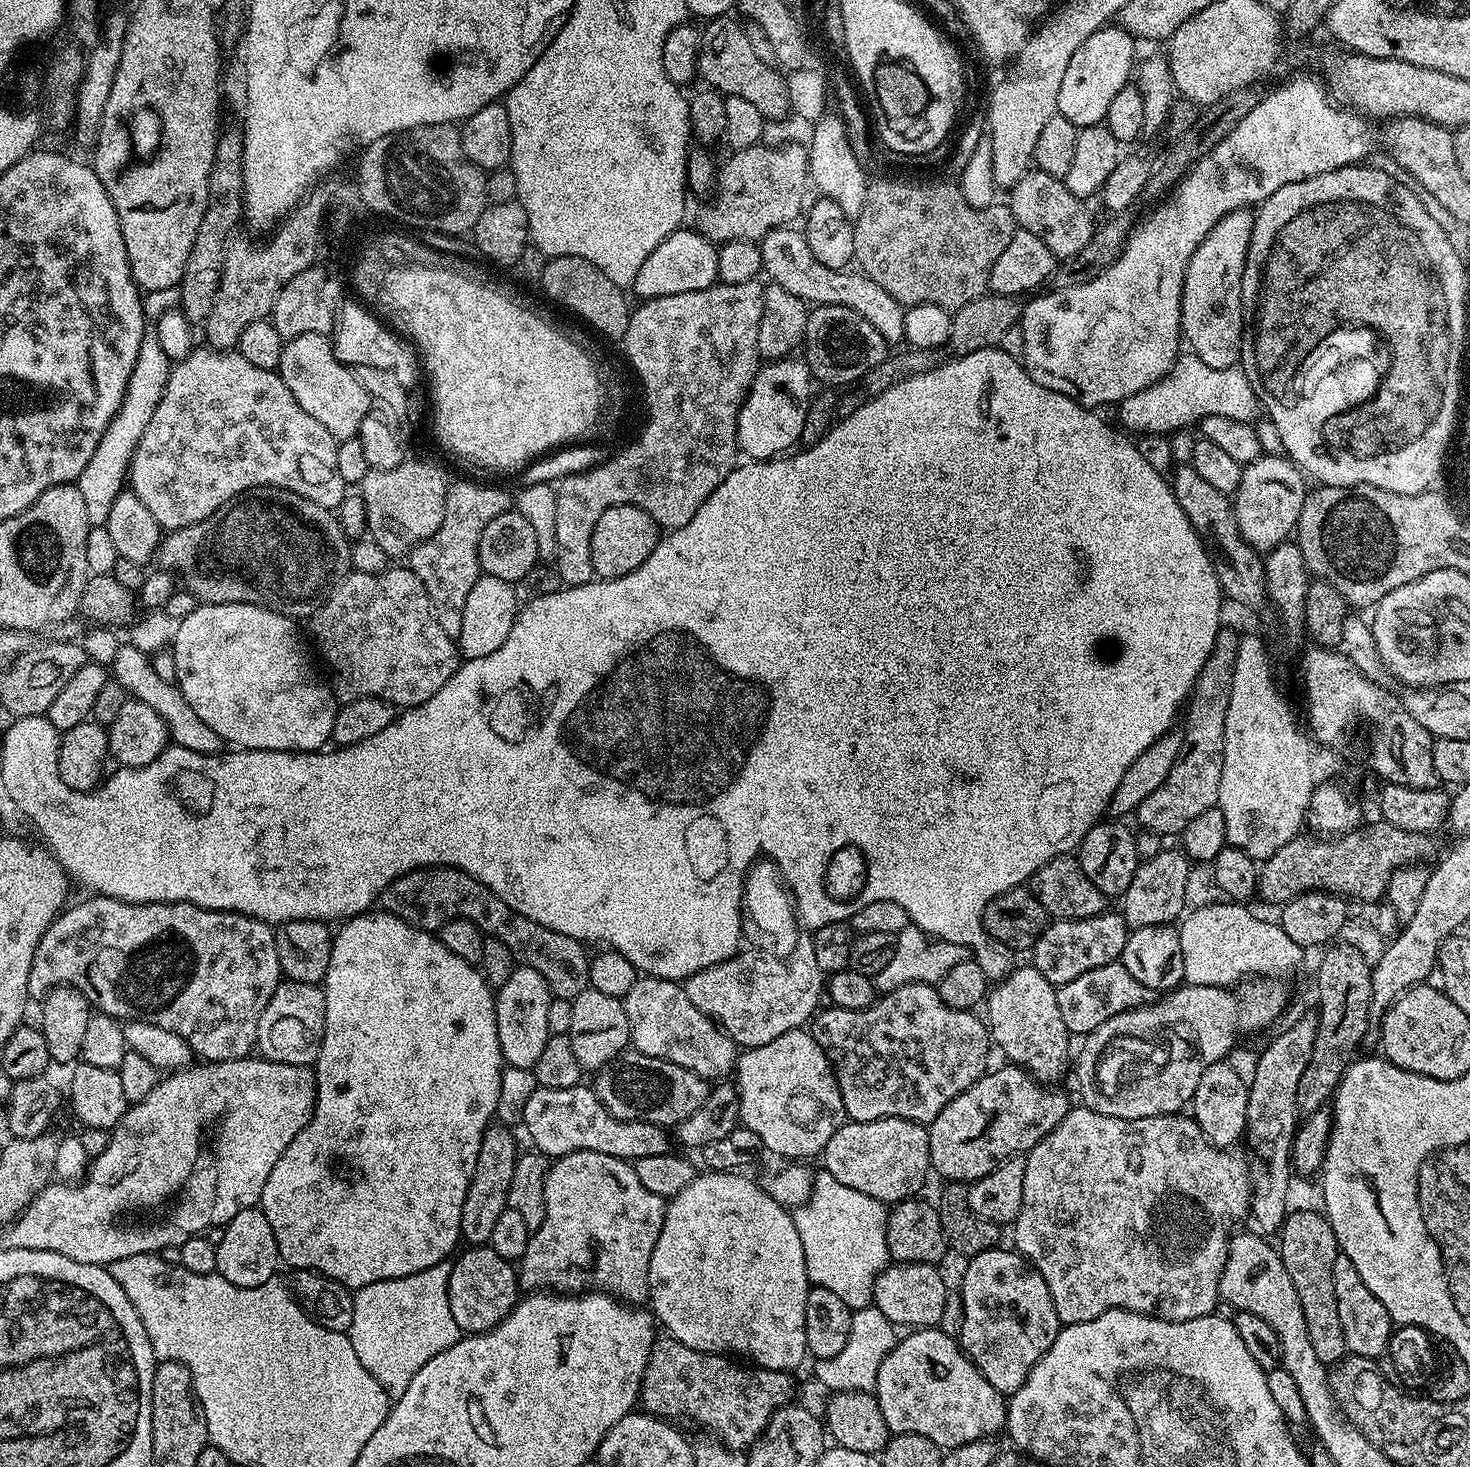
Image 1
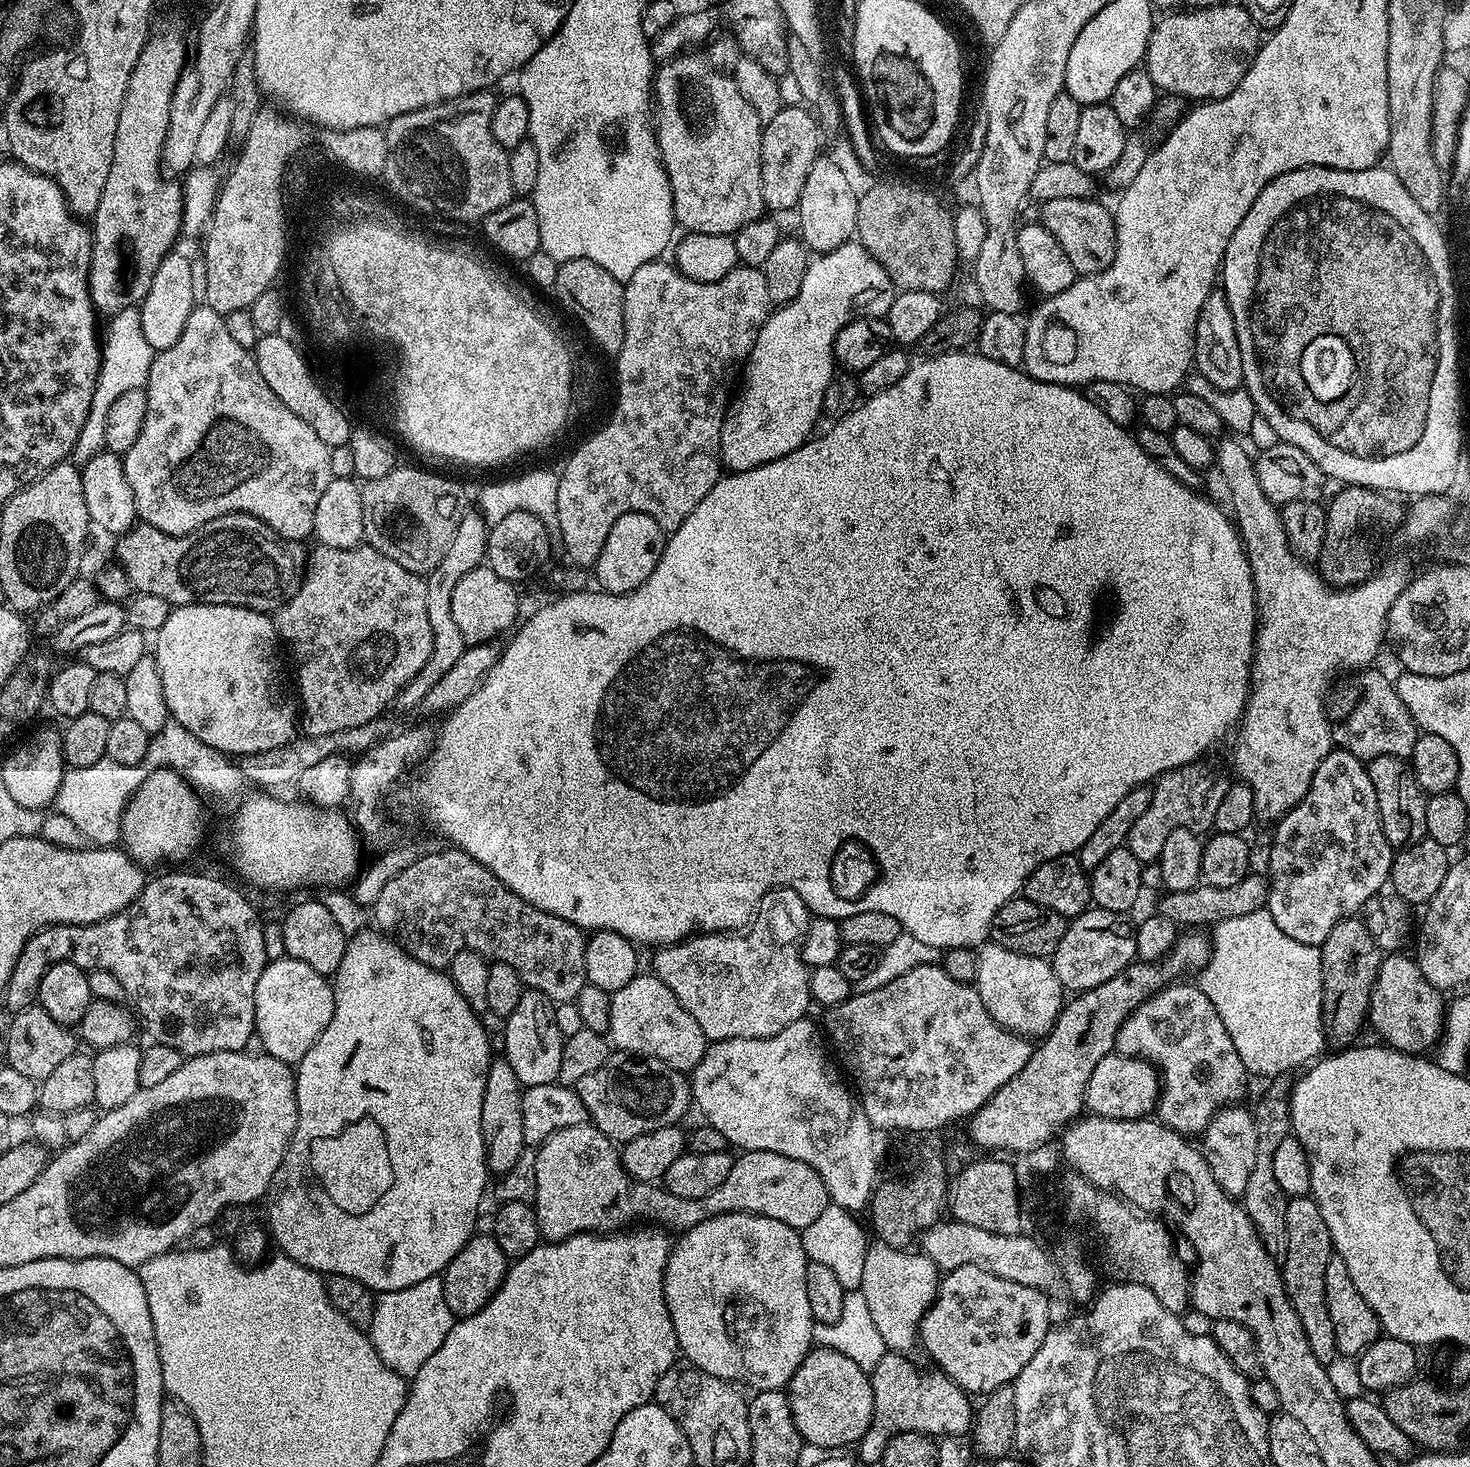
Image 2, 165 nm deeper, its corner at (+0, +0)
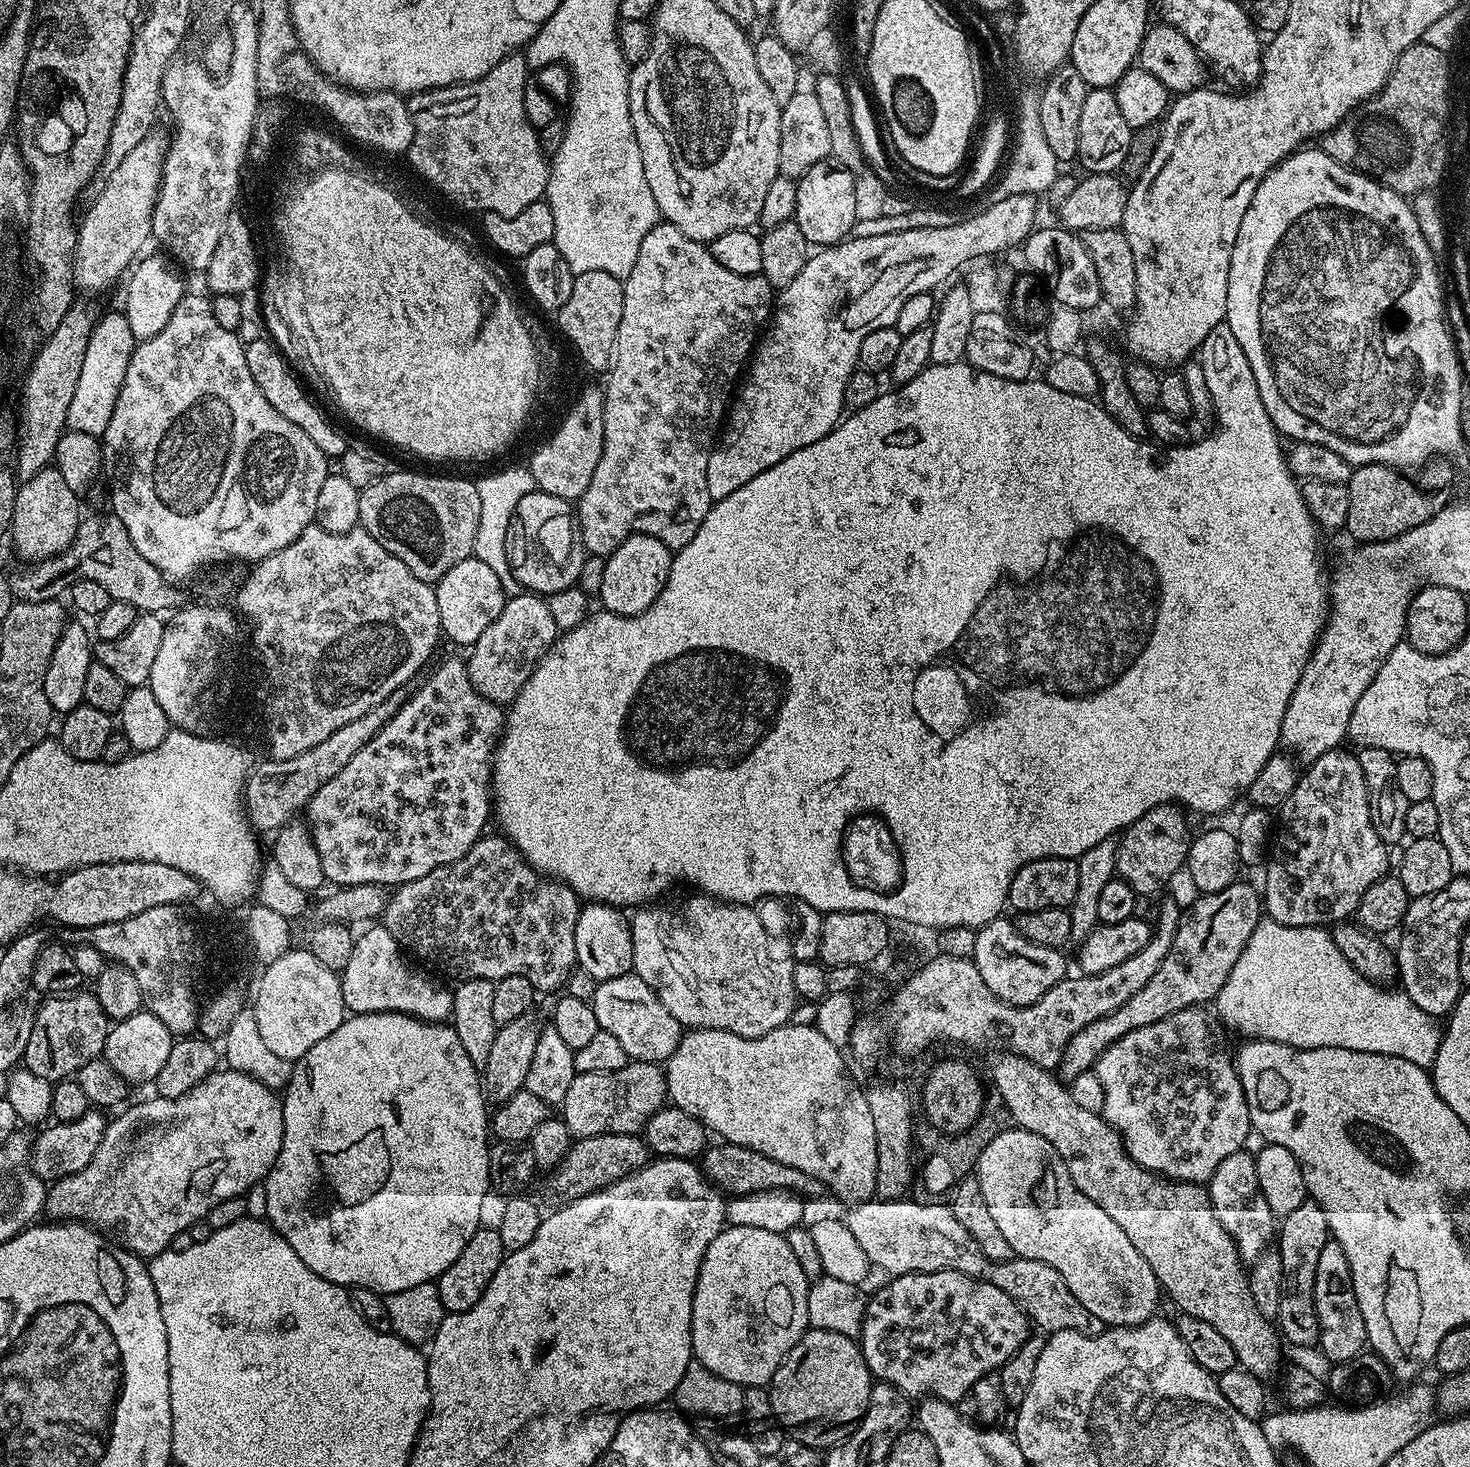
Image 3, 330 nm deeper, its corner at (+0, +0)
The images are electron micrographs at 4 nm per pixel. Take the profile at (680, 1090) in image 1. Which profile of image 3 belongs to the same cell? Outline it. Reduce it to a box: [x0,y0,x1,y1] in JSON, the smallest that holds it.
[562,1060,668,1138]

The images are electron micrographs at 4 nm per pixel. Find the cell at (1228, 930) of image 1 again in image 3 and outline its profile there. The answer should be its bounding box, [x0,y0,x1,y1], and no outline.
[1214,918,1442,1069]

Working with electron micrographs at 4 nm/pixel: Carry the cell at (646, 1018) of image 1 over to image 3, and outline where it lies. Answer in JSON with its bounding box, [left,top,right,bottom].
[590,974,682,1064]

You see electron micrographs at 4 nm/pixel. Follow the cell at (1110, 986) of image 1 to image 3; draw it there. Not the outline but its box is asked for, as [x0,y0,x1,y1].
[1094,1007,1254,1186]

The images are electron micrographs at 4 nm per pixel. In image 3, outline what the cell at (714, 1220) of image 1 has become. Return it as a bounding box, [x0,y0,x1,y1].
[690,1226,810,1386]

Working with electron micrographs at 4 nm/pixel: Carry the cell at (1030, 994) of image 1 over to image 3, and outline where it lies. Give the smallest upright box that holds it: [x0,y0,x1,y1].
[972,918,1064,1006]

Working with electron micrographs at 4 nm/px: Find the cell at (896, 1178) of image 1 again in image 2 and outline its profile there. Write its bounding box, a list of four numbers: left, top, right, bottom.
[534,1122,830,1242]

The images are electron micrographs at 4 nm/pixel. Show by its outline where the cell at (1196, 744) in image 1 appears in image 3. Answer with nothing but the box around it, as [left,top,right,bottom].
[1116,804,1194,897]

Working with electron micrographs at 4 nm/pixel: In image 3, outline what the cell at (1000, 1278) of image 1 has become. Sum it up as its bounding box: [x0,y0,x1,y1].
[858,1272,1029,1401]

